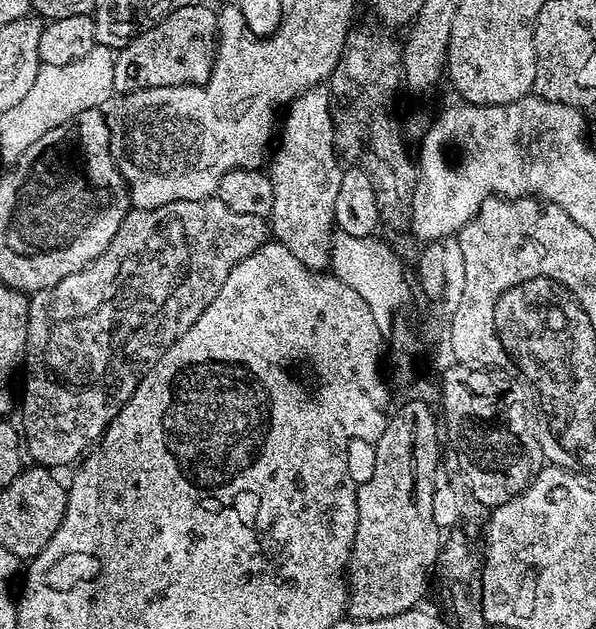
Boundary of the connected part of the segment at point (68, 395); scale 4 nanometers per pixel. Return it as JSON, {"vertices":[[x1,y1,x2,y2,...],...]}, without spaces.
{"vertices":[[217,196,203,198,201,202,171,202,153,210,132,208,122,220,118,232,114,232,114,240,110,240,102,256,98,256,86,268,74,272,74,276,58,280,54,288,46,288,31,295,28,298,28,348,22,359,23,369,28,369,24,374,24,426,22,425,22,442,26,447,27,457,29,454,33,463,45,468,57,468,56,466,64,466,72,461,75,463,108,429,114,416,118,416,121,408,128,403,152,365,194,325,202,312,206,312,214,296,218,296,218,288,226,284,226,276,230,276,232,269,269,241,269,238,270,226,263,217,232,212]]}

